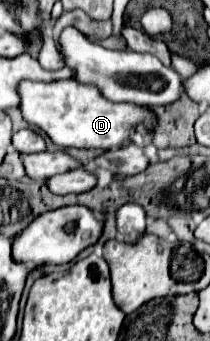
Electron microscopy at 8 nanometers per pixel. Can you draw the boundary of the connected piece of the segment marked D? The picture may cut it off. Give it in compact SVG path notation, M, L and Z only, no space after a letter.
M55 80L55 82L19 82L17 94L21 98L19 110L23 120L41 128L59 148L101 148L111 150L123 146L129 138L129 130L137 124L153 126L147 120L147 108L137 104L115 104L101 98L95 86L83 86L75 80Z

